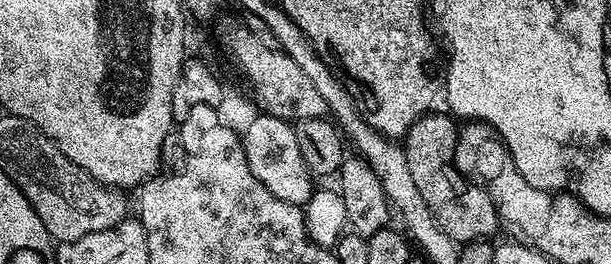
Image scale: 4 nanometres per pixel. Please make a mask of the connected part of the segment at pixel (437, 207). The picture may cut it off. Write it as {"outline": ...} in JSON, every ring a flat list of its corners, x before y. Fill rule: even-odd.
{"outline":[[438,111,427,112,406,132,404,151,408,170,412,173,416,187,420,189,420,194,424,197,424,202,428,202,428,210,432,210,432,218,436,218,436,226,440,226,440,230,444,230,444,234,448,234,448,238,452,238,459,246,473,240,490,240,493,232,500,228,496,206,492,202,489,191,483,185,481,188,480,185,473,184,470,181,473,179,467,178,454,164,460,128,457,123,453,124,455,121,445,111,442,111,443,113]]}

